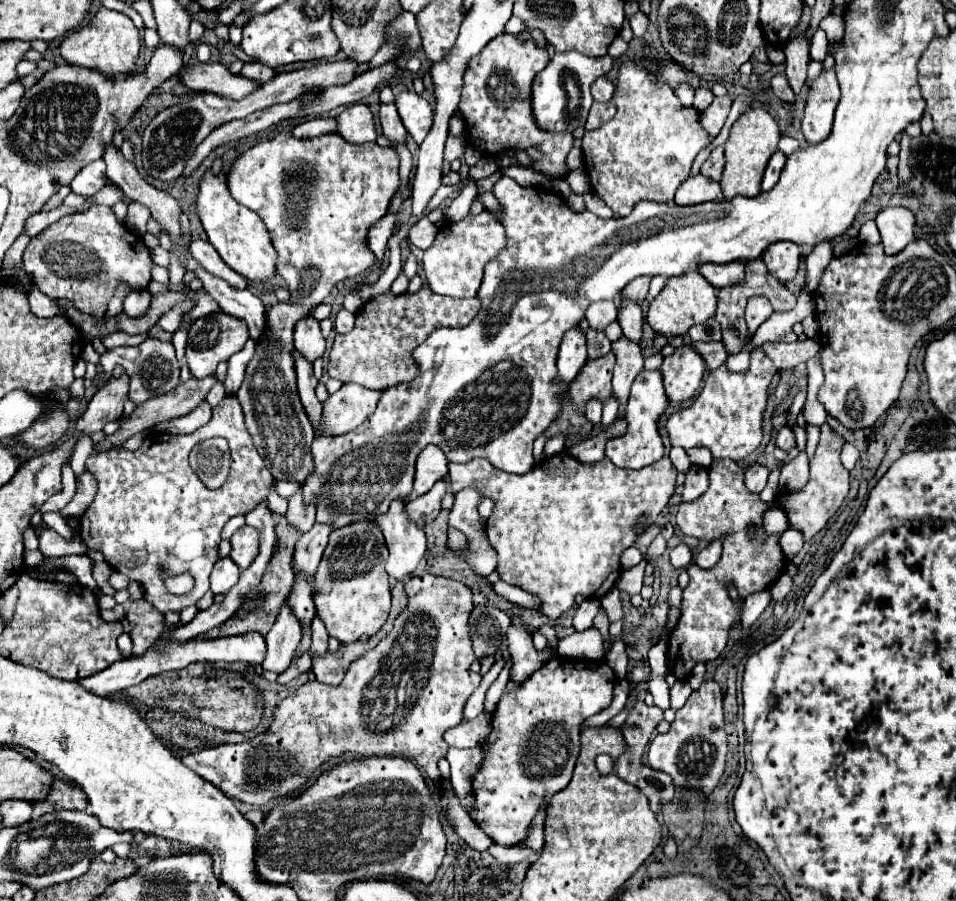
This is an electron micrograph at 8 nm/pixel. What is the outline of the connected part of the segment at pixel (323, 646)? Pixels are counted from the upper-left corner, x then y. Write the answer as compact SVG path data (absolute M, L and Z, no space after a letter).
M319 615L313 617L311 627L313 627L313 643L311 643L309 653L311 653L311 657L313 657L313 655L317 655L317 651L327 651L327 639L329 639L329 635L327 635L327 629L325 629L325 625L321 623Z

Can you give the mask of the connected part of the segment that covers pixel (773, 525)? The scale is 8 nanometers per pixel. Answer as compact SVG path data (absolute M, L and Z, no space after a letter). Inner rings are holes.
M771 509L765 513L765 531L771 533L783 533L787 529L787 519L783 515L783 511L779 509Z

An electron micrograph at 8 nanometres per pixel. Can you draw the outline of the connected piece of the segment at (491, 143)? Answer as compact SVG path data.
M511 33L499 35L479 55L471 59L469 71L465 73L459 113L465 119L469 143L483 139L485 151L489 155L497 155L507 149L527 151L529 147L533 147L541 151L543 157L533 159L531 169L547 177L563 179L569 173L565 159L573 147L573 135L569 131L545 133L545 129L537 125L531 107L531 83L535 75L547 67L547 63L549 63L547 49L539 47L535 39L521 41L517 35Z

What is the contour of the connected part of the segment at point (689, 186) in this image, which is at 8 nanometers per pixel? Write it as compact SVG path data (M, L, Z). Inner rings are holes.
M705 175L689 177L685 183L681 183L681 187L677 189L677 195L675 195L677 205L697 205L697 203L721 201L721 199L723 199L721 185L711 181Z

